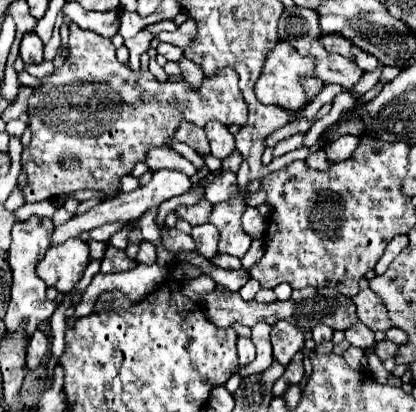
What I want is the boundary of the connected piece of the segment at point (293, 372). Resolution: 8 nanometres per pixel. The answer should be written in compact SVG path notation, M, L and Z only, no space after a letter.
M299 352L293 360L291 360L291 364L285 368L285 374L275 382L277 386L275 386L275 396L283 396L285 394L285 390L291 386L291 384L299 384L301 380L303 380L303 374L305 374L305 370L303 370L303 354Z

